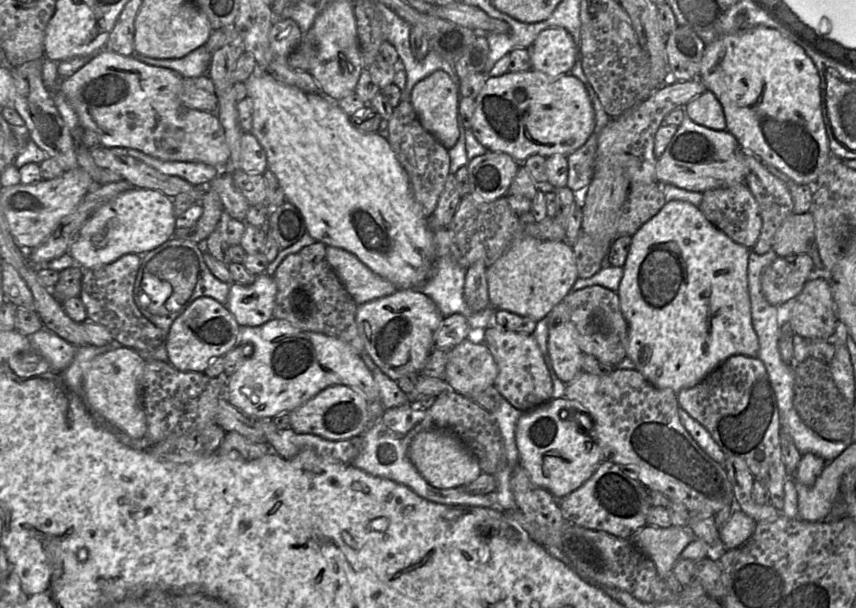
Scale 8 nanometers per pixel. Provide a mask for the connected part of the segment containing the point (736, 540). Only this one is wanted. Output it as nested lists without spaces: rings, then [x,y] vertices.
[[[736,509],[727,522],[718,529],[721,551],[733,550],[743,545],[753,534],[756,521]]]

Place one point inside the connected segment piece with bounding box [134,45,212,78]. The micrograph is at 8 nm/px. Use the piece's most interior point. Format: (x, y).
(195, 64)

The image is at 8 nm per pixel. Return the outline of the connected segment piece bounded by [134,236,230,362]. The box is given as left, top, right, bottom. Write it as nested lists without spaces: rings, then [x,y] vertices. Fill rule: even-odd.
[[[176,237],[157,248],[139,254],[141,263],[134,286],[134,301],[140,312],[163,332],[162,343],[149,353],[138,353],[145,360],[168,362],[166,338],[173,321],[199,297],[211,297],[226,307],[230,284],[220,281],[207,267],[201,244]]]

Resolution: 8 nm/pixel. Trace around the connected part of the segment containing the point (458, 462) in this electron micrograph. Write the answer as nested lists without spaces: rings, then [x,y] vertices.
[[[432,428],[419,432],[409,445],[408,457],[421,476],[440,489],[464,487],[483,473],[476,457],[459,437],[448,430]]]

